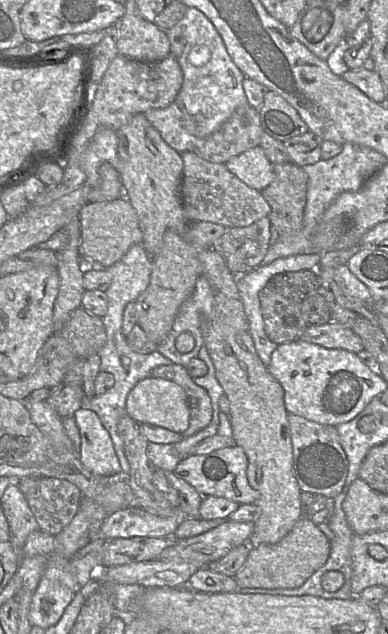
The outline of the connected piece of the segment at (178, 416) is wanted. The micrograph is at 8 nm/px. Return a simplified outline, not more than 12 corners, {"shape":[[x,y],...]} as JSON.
{"shape":[[149,377],[128,394],[127,414],[139,424],[176,433],[189,427],[187,395]]}

